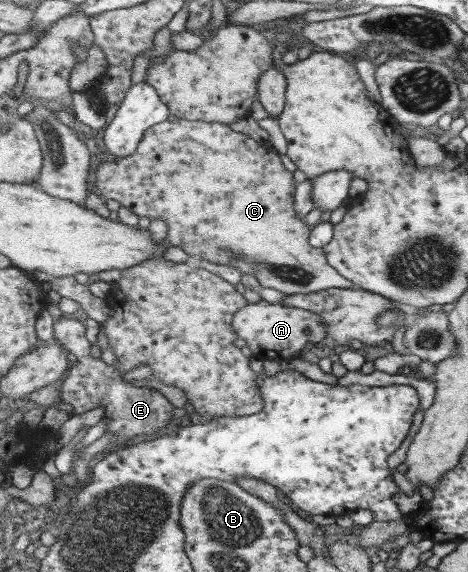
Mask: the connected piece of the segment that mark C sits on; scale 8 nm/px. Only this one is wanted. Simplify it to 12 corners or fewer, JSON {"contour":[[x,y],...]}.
{"contour":[[177,119],[96,164],[167,242],[286,295],[349,289],[266,142]]}

